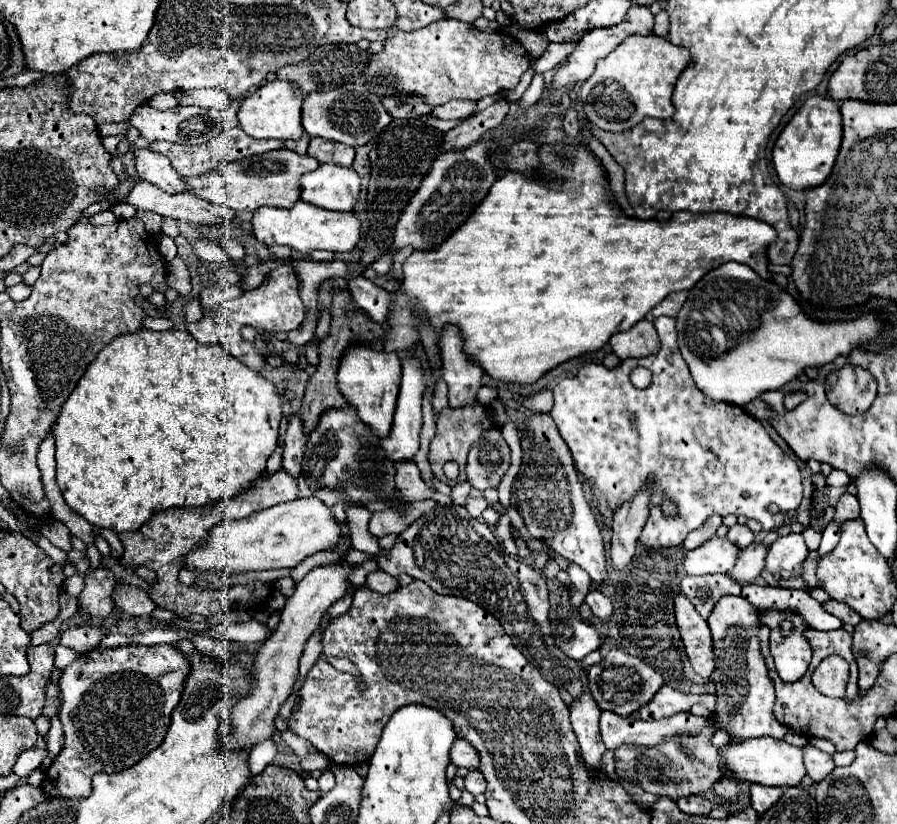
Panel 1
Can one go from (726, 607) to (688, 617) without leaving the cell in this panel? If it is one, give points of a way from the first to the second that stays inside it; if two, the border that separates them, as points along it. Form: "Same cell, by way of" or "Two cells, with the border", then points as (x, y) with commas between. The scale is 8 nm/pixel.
Two cells, with the border (707, 620), (709, 629), (711, 630), (714, 649), (714, 669), (709, 679)

